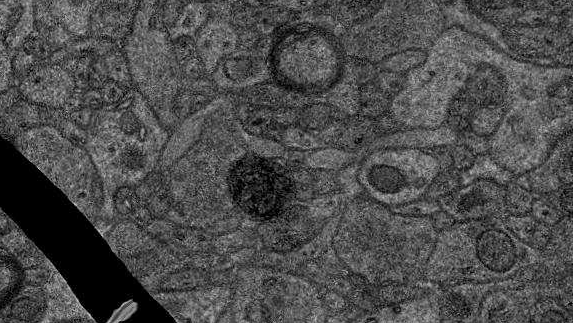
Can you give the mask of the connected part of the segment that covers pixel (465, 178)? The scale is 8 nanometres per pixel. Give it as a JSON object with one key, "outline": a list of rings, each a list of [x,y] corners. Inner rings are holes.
{"outline":[[[488,153],[476,155],[472,166],[459,172],[460,187],[468,186],[479,179],[492,180],[501,186],[515,181],[519,186],[530,189],[527,174],[514,175],[497,164]]]}

